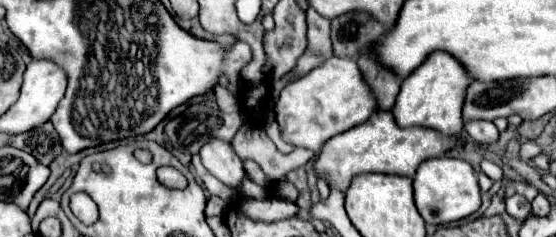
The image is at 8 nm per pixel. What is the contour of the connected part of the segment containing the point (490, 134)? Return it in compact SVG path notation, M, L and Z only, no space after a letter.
M483 120L469 122L465 124L465 130L475 142L481 142L481 144L493 144L499 140L499 130L495 128L493 122L483 122Z

